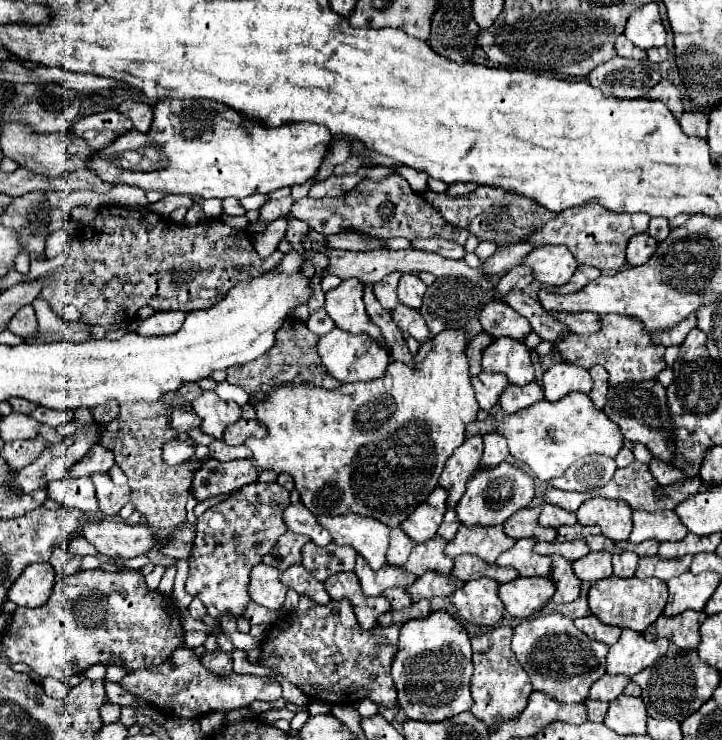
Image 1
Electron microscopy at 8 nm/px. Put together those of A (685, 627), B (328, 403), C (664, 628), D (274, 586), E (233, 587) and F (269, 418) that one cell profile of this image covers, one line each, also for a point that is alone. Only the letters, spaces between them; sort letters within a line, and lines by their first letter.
A C
B F
D
E

